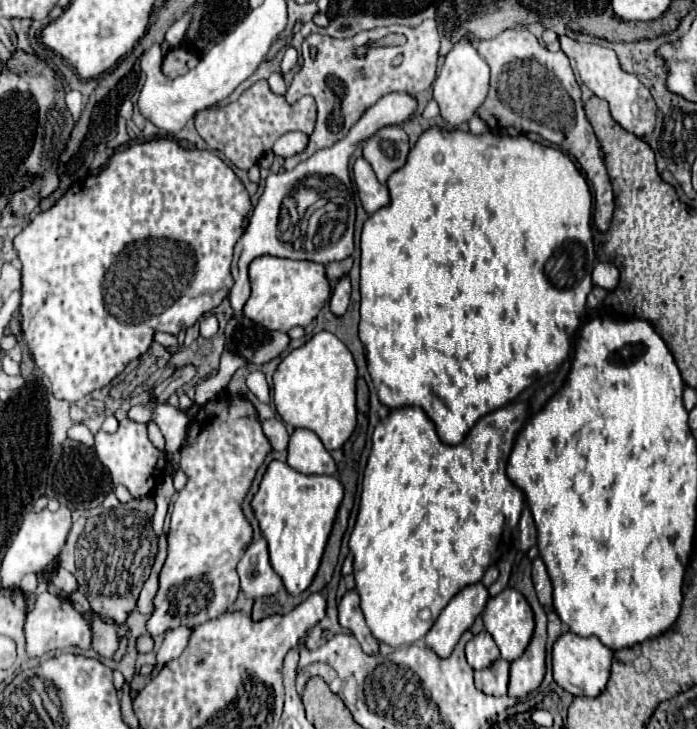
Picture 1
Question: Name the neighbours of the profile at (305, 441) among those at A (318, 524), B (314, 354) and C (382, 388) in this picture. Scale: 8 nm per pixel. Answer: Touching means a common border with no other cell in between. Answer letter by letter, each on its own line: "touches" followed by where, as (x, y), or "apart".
A: touches (307, 473)
B: touches (316, 435)
C: apart

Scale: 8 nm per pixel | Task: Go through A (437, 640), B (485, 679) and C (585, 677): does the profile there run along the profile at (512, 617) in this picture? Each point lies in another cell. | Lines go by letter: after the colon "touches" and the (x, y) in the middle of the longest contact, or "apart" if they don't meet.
A: touches (485, 606)
B: touches (504, 659)
C: apart

